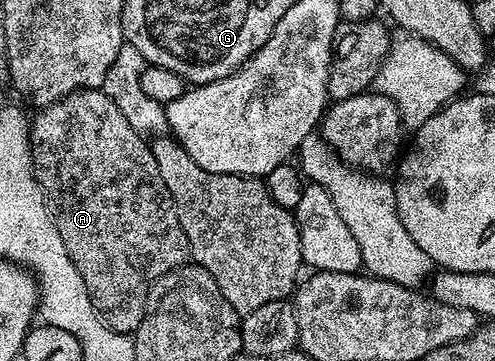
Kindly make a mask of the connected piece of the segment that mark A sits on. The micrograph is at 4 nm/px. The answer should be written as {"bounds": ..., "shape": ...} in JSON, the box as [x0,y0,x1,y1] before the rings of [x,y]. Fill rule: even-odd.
{"bounds":[30,88,189,334],"shape":[[[81,88],[57,102],[53,102],[48,108],[38,109],[30,121],[30,137],[35,177],[47,198],[51,217],[55,219],[57,226],[57,234],[61,234],[61,242],[65,242],[65,250],[69,254],[69,258],[73,258],[73,266],[77,266],[77,270],[85,282],[85,290],[89,290],[89,298],[93,302],[97,314],[113,331],[133,334],[141,326],[141,318],[145,314],[147,295],[151,285],[156,280],[160,280],[166,272],[183,267],[189,260],[185,230],[181,230],[181,222],[177,218],[177,206],[173,202],[169,186],[165,186],[165,181],[161,179],[161,170],[157,170],[157,162],[151,153],[150,143],[137,130],[133,130],[133,126],[129,126],[129,122],[125,122],[125,114],[121,114],[121,110],[117,110],[117,106],[113,106],[113,102],[98,88]],[[87,116],[95,116],[95,136],[91,133],[91,124],[87,121]]]}

